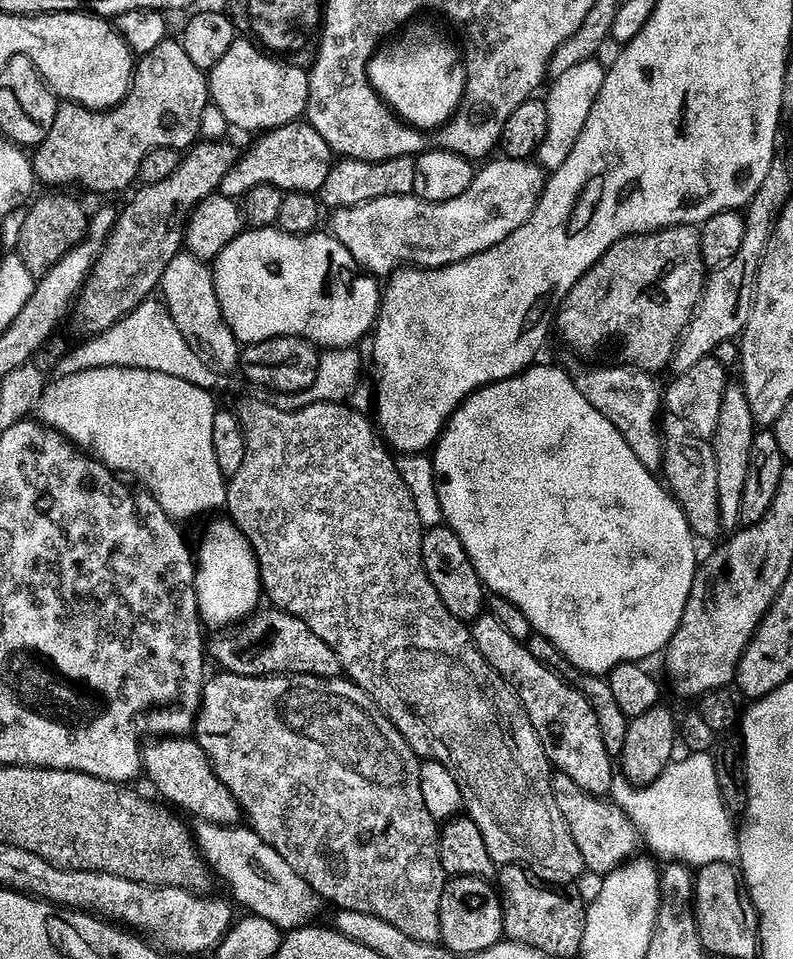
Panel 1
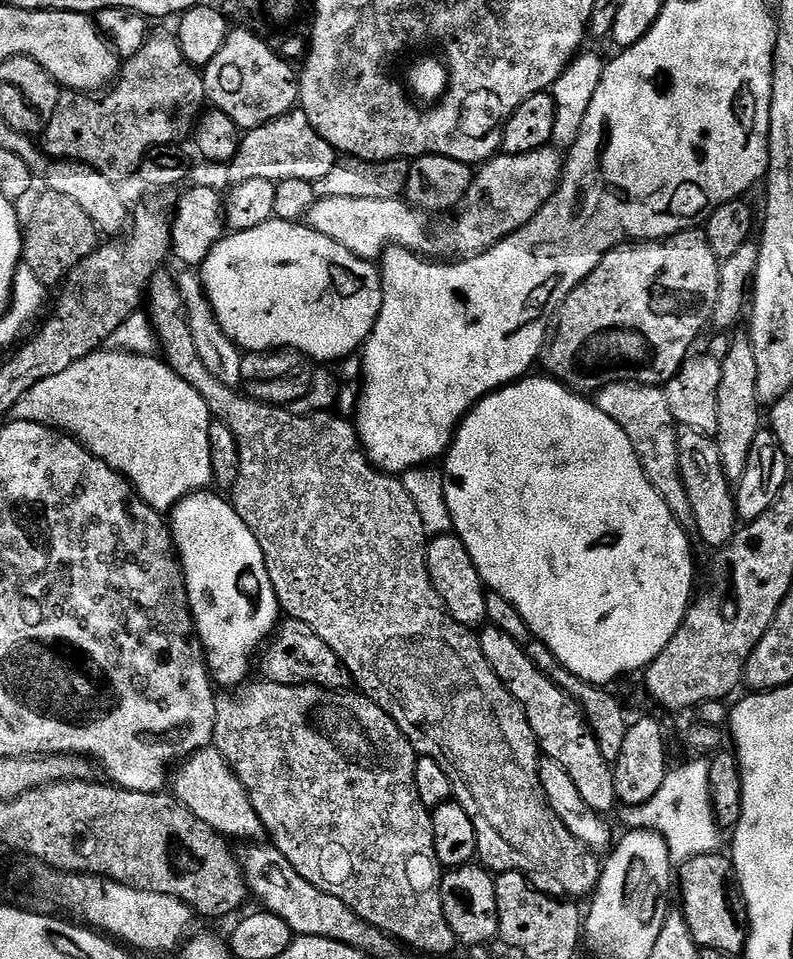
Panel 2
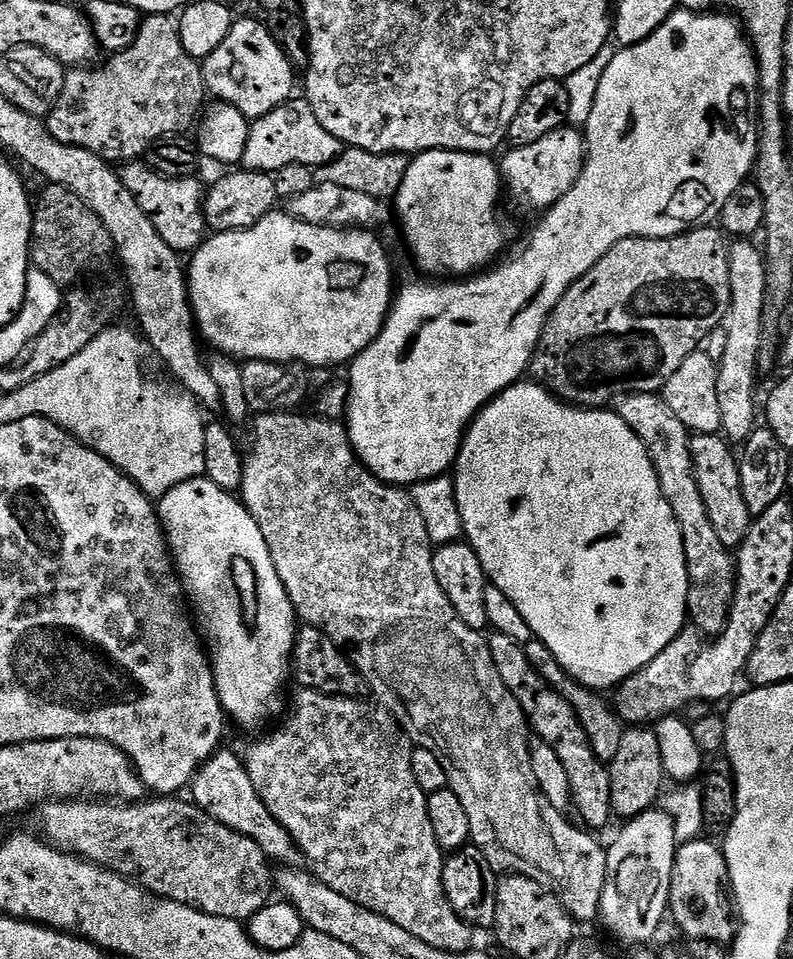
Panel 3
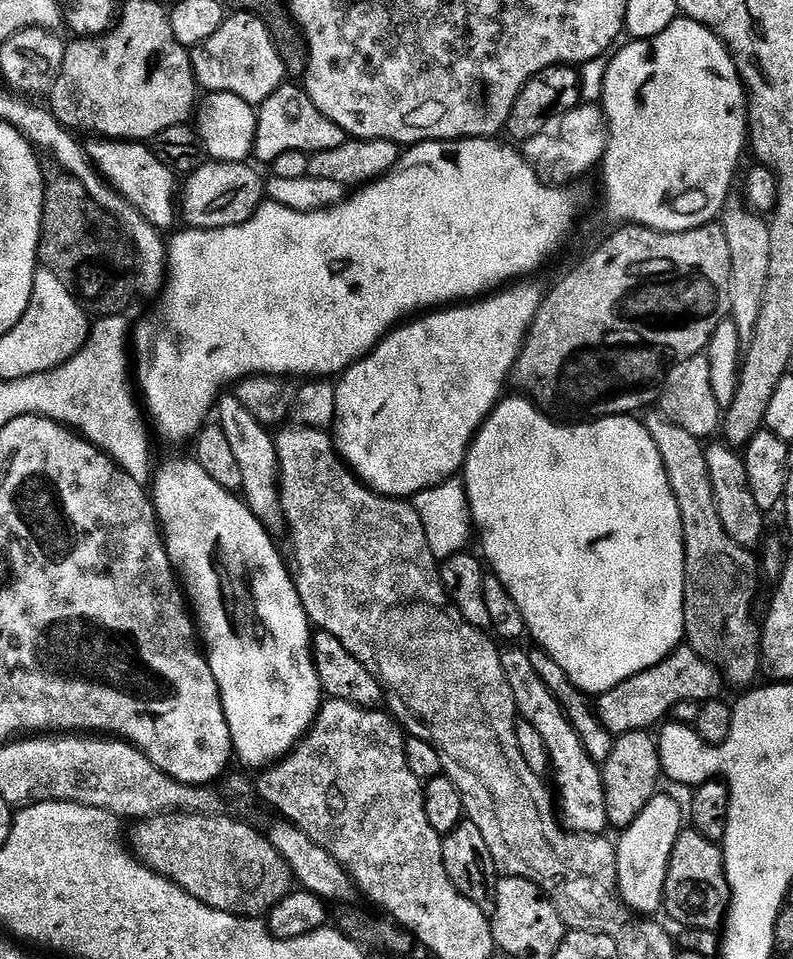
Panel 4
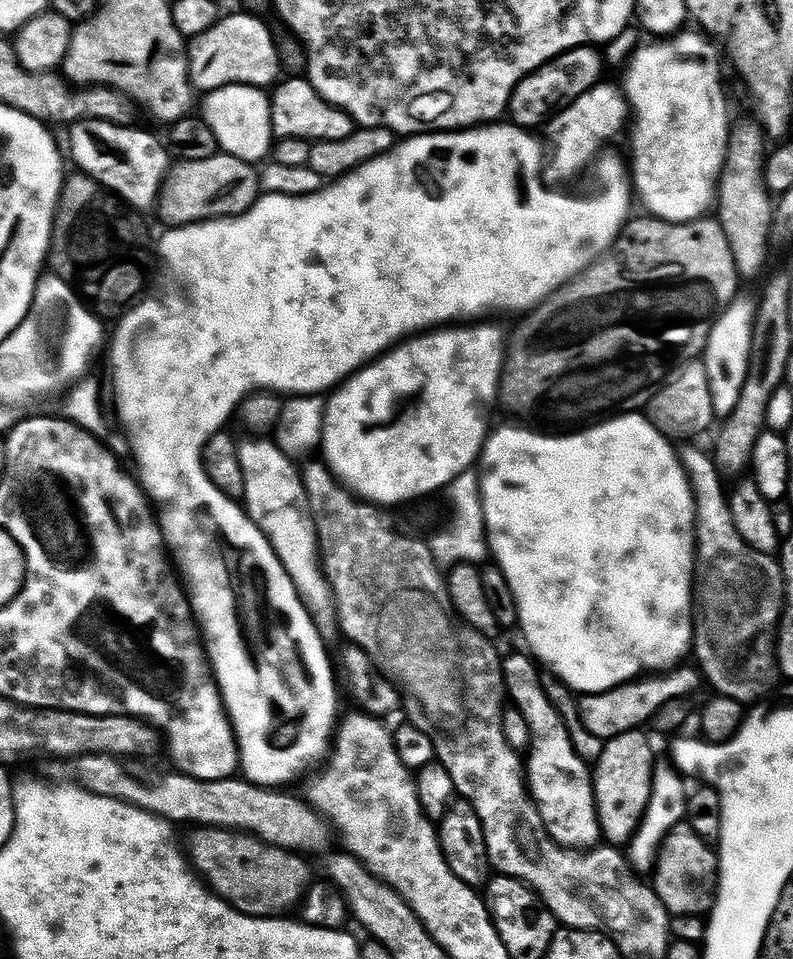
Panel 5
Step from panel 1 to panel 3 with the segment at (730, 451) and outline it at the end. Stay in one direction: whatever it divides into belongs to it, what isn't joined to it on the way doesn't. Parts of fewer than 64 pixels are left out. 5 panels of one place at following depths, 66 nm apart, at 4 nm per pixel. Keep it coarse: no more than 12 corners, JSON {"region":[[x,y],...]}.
{"region":[[731,241],[730,306],[718,358],[720,432],[743,445],[757,427],[768,266]]}

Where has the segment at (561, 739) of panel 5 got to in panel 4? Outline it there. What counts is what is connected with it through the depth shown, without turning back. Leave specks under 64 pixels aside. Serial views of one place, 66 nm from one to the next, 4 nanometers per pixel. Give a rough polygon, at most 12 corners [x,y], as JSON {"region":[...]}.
{"region":[[520,646],[501,651],[519,719],[548,747],[559,819],[610,825],[601,765]]}

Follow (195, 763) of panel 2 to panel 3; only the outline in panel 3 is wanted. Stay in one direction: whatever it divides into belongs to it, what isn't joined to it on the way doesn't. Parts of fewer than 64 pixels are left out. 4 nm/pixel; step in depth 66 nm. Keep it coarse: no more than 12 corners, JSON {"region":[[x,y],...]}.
{"region":[[217,750],[192,779],[191,803],[258,842],[270,861],[303,861],[266,810],[243,759]]}

